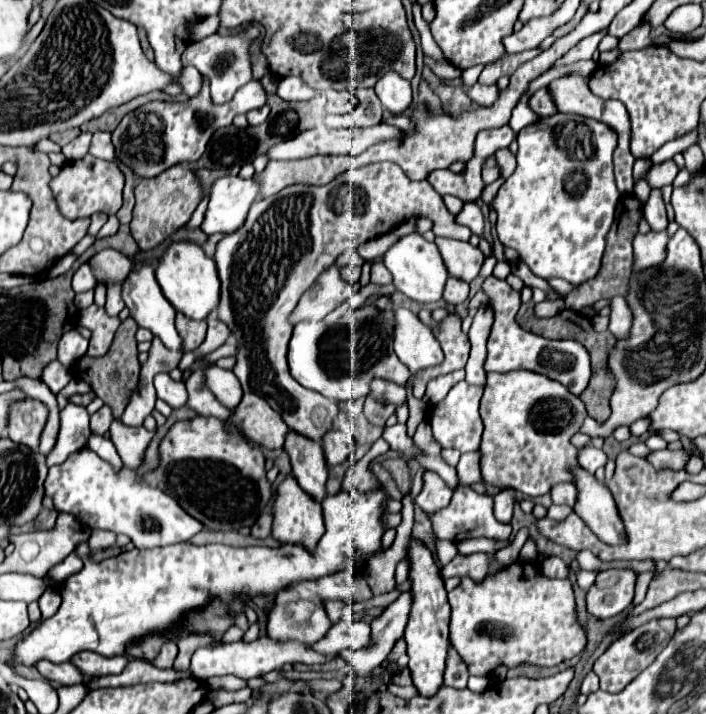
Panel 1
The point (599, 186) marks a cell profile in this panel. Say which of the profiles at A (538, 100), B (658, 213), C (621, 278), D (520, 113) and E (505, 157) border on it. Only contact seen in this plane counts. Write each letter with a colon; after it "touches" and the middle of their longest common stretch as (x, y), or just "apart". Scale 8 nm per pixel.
A: touches (548, 116)
B: apart
C: touches (605, 244)
D: touches (527, 125)
E: touches (514, 168)

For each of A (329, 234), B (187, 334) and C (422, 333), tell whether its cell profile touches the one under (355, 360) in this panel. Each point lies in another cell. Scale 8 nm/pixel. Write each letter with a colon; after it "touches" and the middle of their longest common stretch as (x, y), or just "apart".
A: touches (317, 391)
B: apart
C: touches (392, 346)

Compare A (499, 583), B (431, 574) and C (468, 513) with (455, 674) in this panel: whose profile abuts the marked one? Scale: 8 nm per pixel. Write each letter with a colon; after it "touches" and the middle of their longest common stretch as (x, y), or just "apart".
A: touches (461, 658)
B: touches (446, 657)
C: apart

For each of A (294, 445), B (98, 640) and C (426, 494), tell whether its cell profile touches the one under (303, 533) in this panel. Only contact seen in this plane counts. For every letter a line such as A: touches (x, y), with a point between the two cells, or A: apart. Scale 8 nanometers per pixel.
A: touches (304, 489)
B: touches (317, 541)
C: apart

